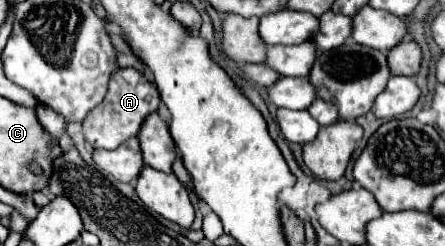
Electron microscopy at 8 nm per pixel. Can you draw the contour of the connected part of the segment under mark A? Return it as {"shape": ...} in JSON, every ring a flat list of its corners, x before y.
{"shape":[[125,67,115,69,109,79,109,89,105,99,93,109,93,115,87,115,83,121,83,137,95,149,117,149,129,137,135,137,147,115,157,113,159,109,159,93,157,87,137,69]]}

